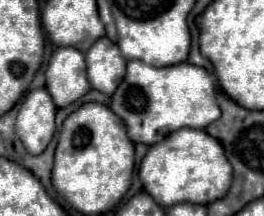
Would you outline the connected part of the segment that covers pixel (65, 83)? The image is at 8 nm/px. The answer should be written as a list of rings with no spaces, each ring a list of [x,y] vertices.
[[[57,47],[49,59],[47,89],[57,107],[67,107],[89,91],[89,81],[85,75],[85,57],[79,49]]]

